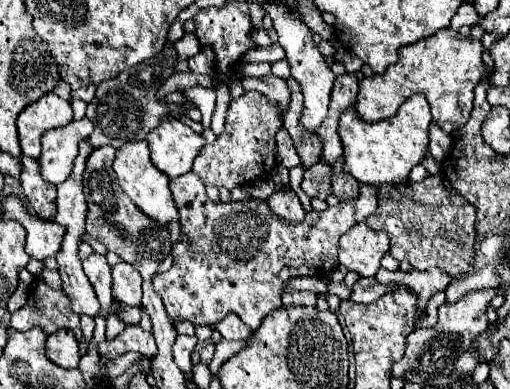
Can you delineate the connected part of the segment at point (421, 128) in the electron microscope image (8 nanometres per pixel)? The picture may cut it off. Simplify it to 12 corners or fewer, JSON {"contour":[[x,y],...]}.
{"contour":[[430,107],[394,117],[340,115],[344,171],[358,183],[408,183],[430,153]]}

